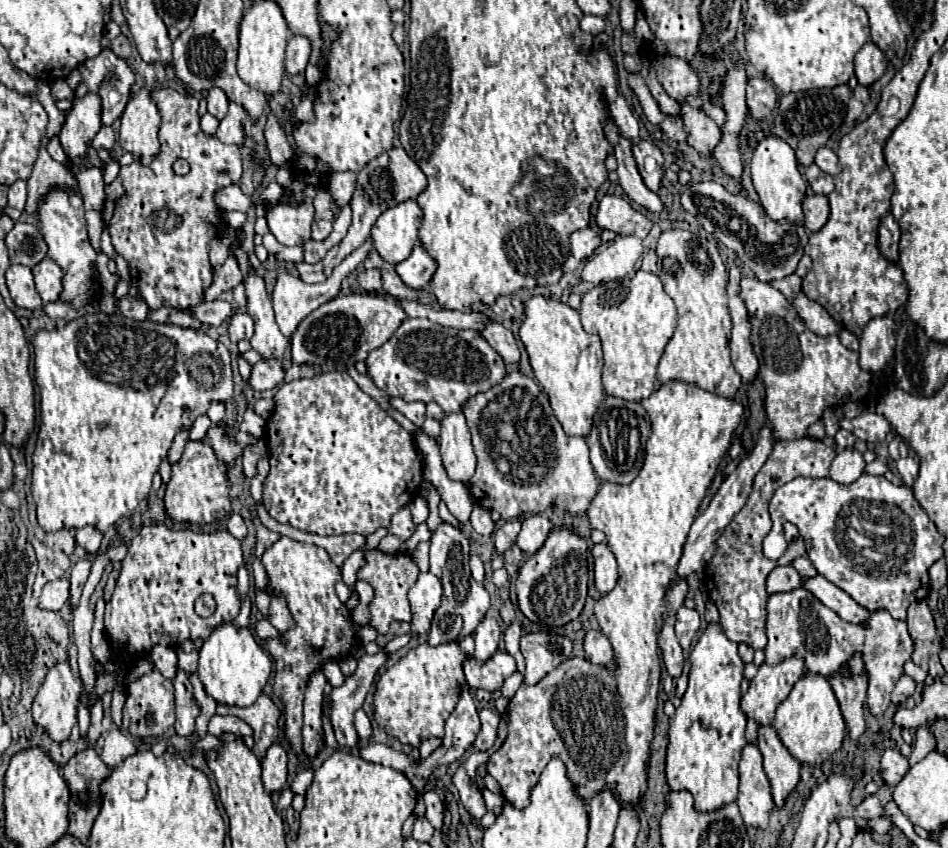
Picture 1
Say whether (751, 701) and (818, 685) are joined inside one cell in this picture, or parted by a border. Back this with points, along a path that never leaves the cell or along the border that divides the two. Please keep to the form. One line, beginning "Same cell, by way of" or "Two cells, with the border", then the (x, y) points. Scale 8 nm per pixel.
Two cells, with the border (773, 723), (778, 706), (788, 697), (792, 688), (794, 688), (794, 684), (805, 673)

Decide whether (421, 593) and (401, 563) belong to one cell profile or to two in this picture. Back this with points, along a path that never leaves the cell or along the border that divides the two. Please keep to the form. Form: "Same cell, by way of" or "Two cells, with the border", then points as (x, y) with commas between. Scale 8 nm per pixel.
Two cells, with the border (410, 623), (412, 621), (412, 611), (410, 601), (408, 600), (408, 592), (410, 588), (414, 587), (421, 572)

